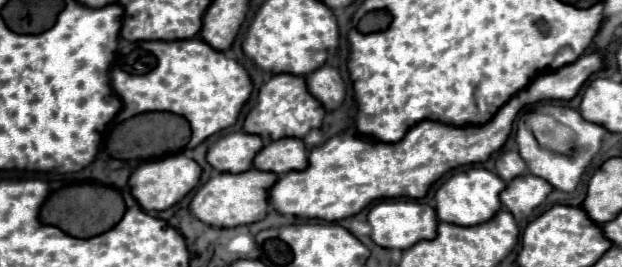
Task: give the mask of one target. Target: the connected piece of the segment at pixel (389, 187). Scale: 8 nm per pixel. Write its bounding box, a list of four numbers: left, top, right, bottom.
[270,51,604,221]

